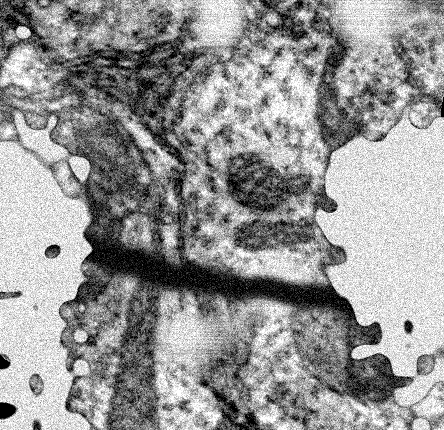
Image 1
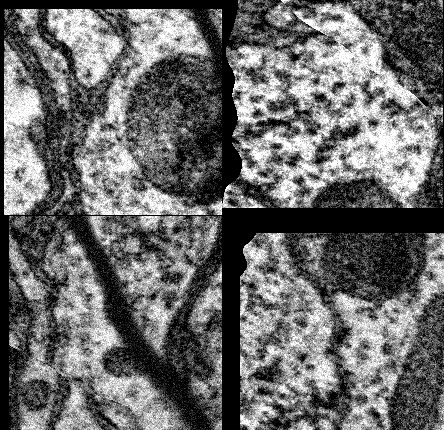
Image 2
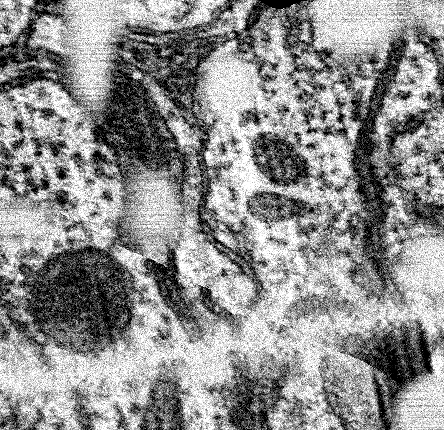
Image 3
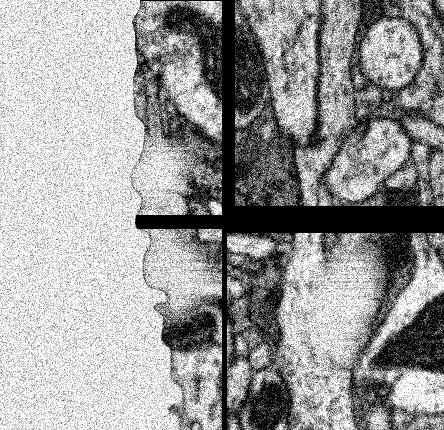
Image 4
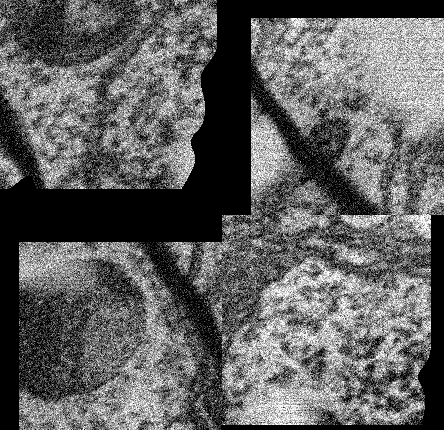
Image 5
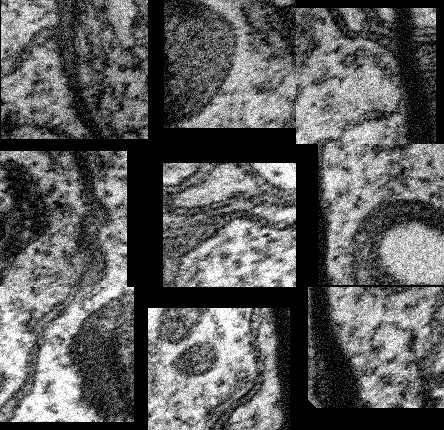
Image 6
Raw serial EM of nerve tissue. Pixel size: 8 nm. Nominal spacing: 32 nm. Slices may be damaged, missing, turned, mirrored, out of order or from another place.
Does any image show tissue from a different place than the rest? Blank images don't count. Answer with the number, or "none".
4

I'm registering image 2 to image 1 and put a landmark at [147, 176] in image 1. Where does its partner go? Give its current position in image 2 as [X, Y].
[18, 298]

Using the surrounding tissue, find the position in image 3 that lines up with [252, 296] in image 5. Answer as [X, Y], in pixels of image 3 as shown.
[100, 118]

